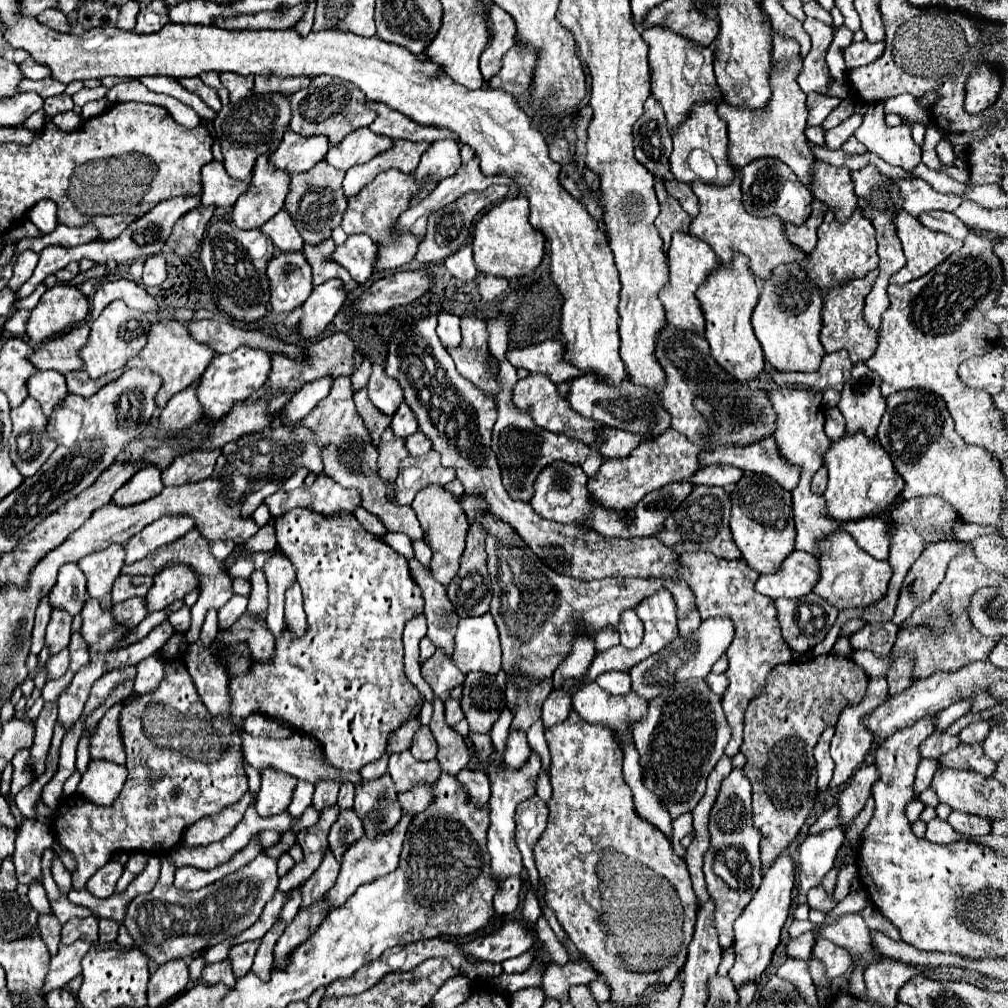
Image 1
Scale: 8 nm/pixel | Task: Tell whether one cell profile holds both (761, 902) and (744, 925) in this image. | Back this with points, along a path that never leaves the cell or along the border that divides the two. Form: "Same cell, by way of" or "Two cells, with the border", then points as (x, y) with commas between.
Same cell, by way of (757, 916)

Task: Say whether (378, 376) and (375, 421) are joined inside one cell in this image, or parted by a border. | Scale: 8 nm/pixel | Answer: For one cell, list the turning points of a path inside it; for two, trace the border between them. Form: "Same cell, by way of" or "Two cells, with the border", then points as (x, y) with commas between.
Two cells, with the border (367, 386), (368, 397), (370, 398), (370, 401), (372, 401), (372, 403), (378, 409), (380, 409), (382, 413), (386, 413), (386, 415), (392, 416)

